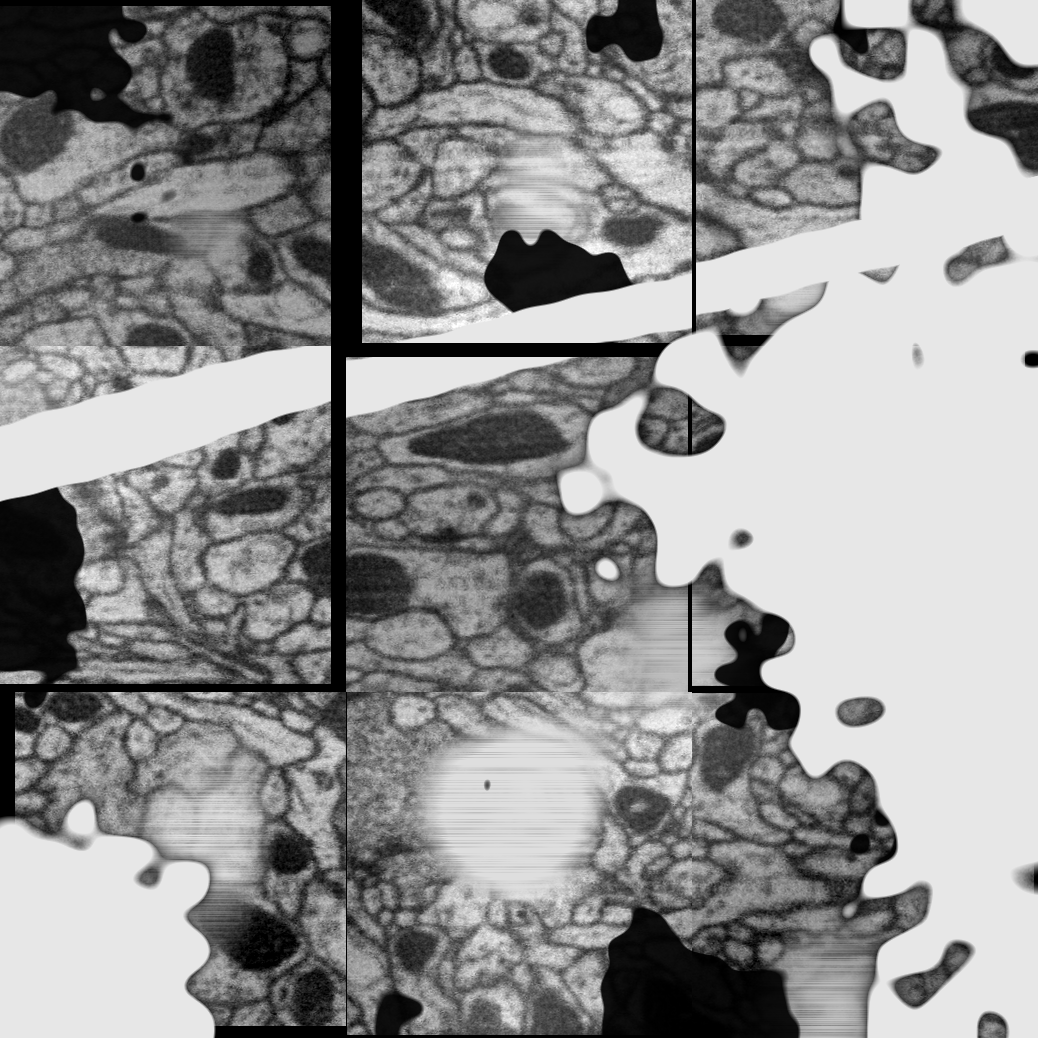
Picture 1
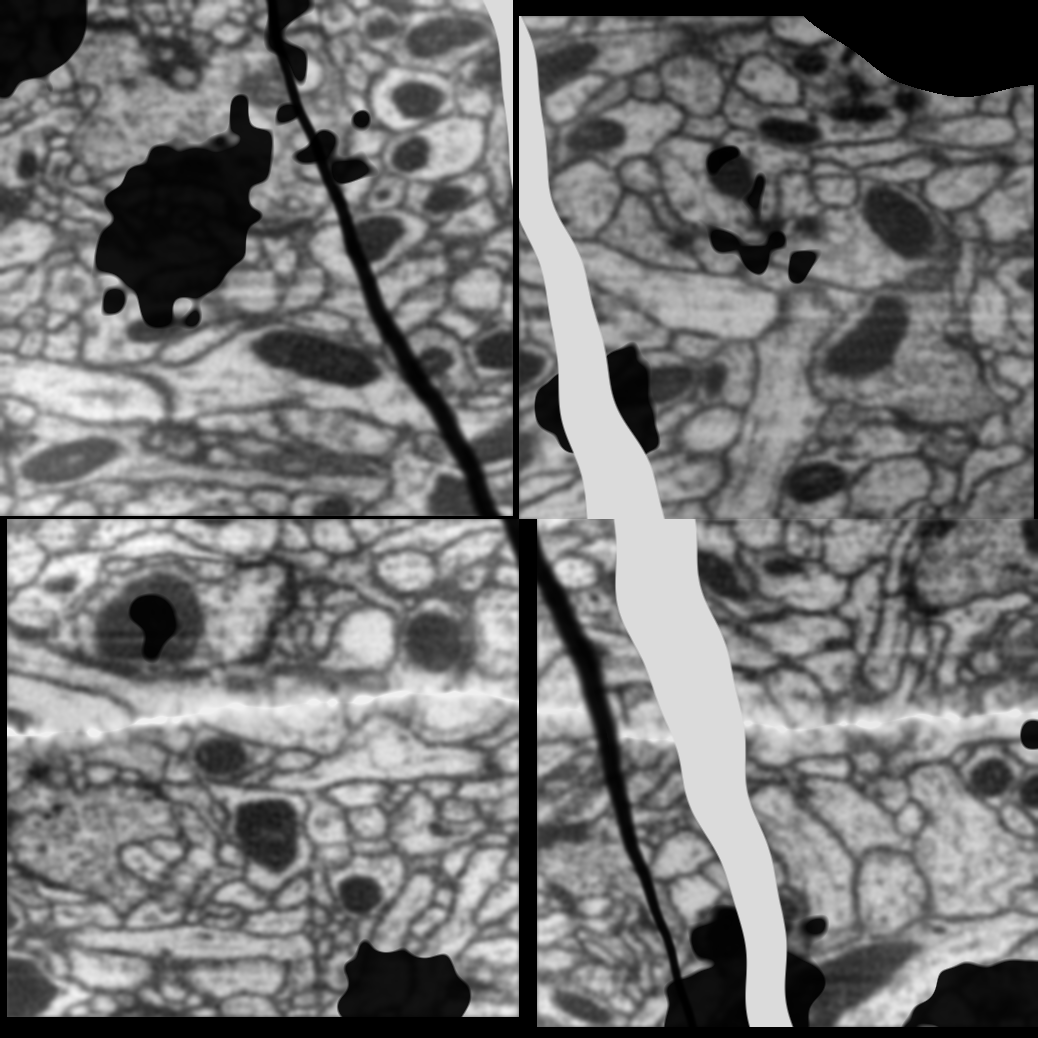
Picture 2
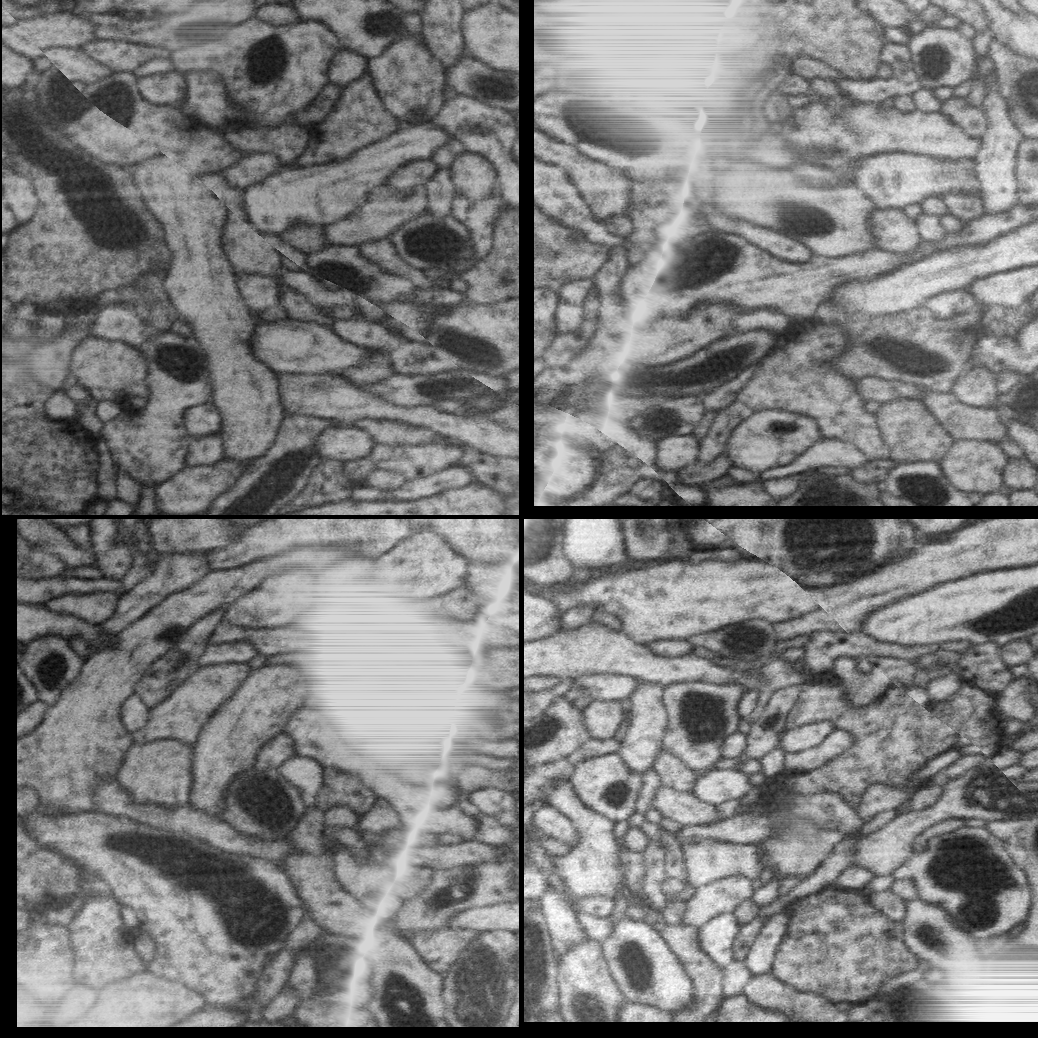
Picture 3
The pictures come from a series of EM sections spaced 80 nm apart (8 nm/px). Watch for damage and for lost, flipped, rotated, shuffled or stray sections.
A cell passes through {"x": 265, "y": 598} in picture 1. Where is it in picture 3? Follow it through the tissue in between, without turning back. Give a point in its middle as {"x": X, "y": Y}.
{"x": 280, "y": 598}

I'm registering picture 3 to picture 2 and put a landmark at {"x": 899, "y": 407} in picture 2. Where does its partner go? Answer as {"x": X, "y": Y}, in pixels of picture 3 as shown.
{"x": 94, "y": 288}

